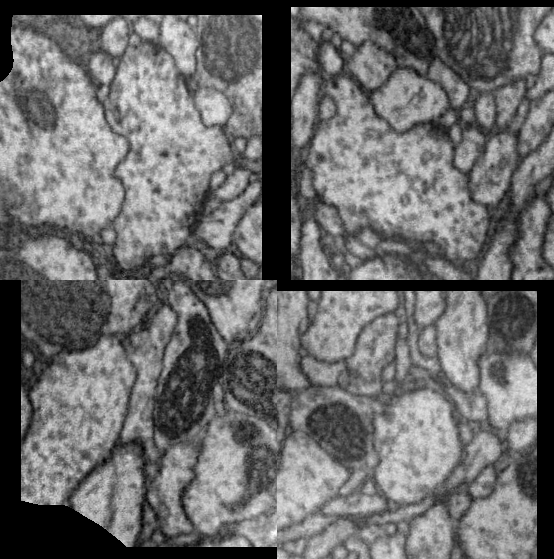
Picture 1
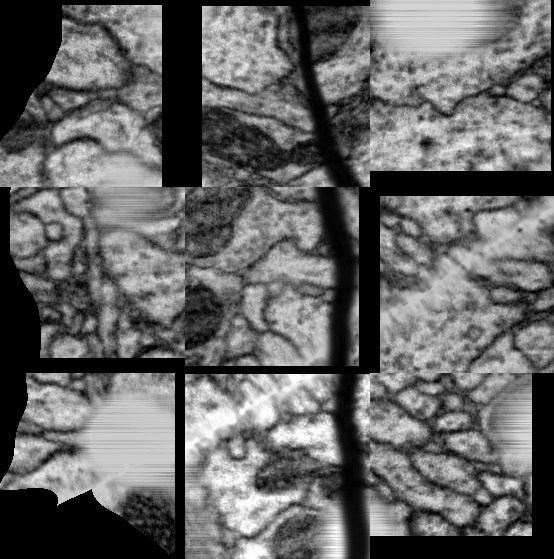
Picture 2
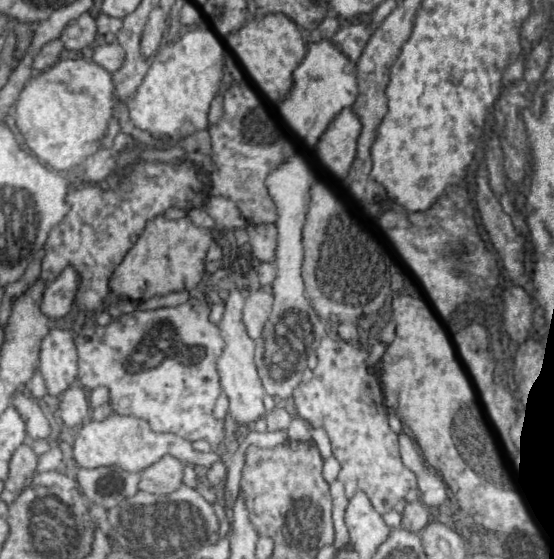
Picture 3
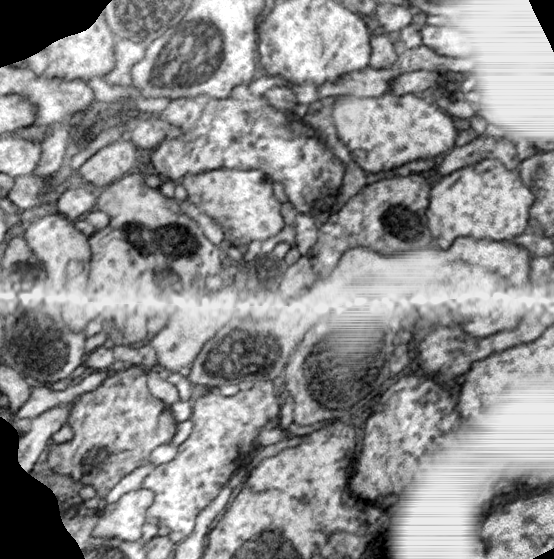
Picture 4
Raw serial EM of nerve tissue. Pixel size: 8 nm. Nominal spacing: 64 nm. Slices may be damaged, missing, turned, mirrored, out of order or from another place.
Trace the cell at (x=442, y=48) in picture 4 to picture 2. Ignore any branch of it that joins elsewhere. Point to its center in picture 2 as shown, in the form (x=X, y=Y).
(x=70, y=353)

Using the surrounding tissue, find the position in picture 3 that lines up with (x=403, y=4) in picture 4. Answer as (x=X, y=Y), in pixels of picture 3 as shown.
(x=79, y=11)

